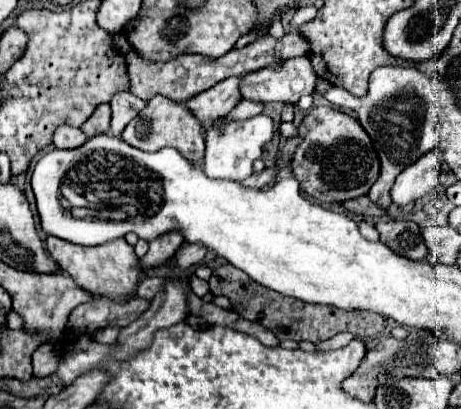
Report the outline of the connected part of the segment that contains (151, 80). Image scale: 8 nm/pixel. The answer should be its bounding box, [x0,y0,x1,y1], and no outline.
[113,30,311,102]

